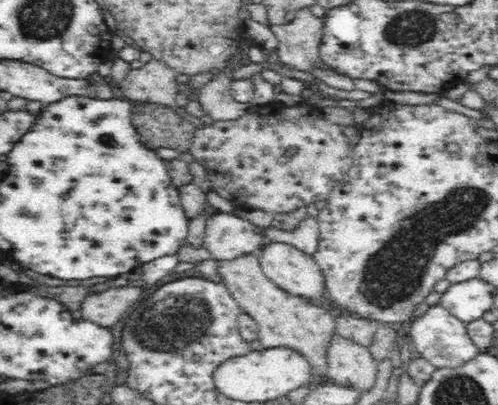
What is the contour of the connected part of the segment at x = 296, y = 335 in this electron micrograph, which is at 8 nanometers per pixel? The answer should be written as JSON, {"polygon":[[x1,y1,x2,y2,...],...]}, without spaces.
{"polygon":[[244,255,234,261,216,261,220,283,228,289,230,297,238,303,244,315,250,315,258,323,258,341,262,349,274,347,290,347,300,351,314,367,314,377,318,381,326,381,326,345,336,333,336,319,324,309,314,307,308,299,290,295,288,291,274,285,260,263,258,255]]}

